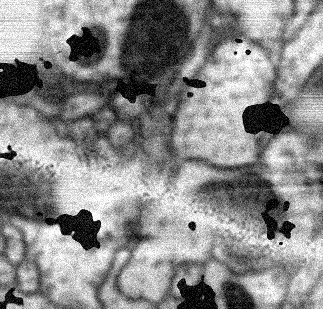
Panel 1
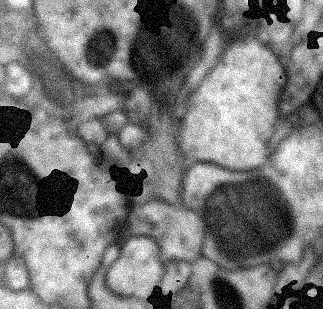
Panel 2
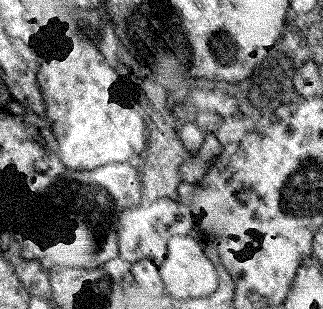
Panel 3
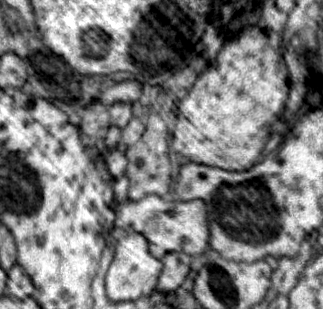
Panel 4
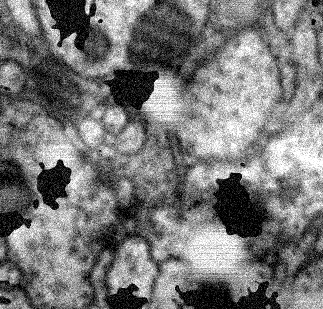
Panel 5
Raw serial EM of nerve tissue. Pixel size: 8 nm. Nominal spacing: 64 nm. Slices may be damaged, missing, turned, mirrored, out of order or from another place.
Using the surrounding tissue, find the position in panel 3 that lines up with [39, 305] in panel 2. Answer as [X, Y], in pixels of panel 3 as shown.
[283, 305]

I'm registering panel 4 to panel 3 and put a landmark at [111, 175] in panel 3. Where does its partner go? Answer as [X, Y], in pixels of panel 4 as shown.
[207, 174]

